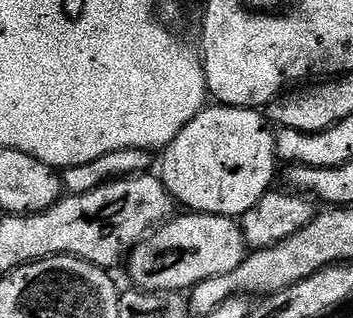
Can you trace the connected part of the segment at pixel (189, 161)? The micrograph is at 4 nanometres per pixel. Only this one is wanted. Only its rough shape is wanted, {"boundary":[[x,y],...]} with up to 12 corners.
{"boundary":[[211,104],[162,157],[191,213],[241,219],[271,192],[275,130]]}

